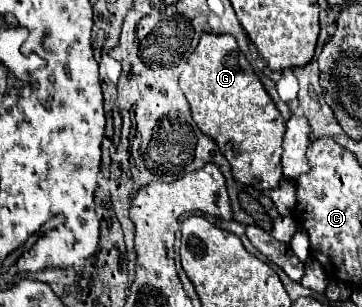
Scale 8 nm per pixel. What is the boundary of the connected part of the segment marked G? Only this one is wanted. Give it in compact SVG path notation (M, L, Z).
M205 32L199 46L189 56L179 76L179 84L191 104L195 124L217 142L219 150L233 166L235 180L257 190L277 188L283 178L281 144L285 122L261 80L249 66L245 54L239 50L237 40L229 34Z

